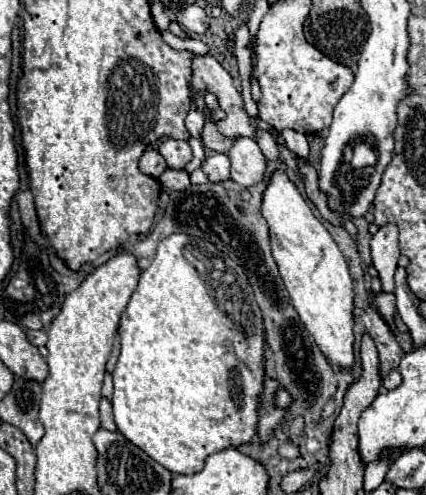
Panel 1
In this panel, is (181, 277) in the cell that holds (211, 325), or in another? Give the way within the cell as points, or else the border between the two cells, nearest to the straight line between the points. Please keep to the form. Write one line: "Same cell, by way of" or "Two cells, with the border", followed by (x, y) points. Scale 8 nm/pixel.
Same cell, by way of (197, 320)

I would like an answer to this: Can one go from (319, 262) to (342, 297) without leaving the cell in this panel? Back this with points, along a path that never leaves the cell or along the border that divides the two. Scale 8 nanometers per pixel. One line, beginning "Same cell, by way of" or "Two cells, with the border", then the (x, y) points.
Same cell, by way of (334, 278)

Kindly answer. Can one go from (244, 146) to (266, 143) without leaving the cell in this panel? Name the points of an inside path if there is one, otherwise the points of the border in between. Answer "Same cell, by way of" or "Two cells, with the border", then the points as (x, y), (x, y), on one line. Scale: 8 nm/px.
Two cells, with the border (253, 138), (257, 142), (257, 145), (259, 145), (259, 149), (261, 149), (263, 155), (268, 160)

